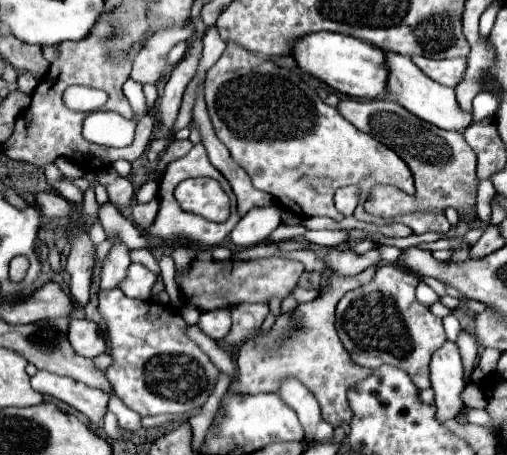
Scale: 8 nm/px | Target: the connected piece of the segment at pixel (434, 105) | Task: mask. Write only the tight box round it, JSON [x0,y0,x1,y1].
[386,52,472,132]

